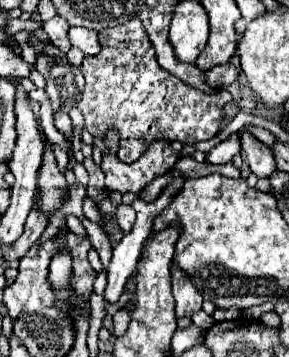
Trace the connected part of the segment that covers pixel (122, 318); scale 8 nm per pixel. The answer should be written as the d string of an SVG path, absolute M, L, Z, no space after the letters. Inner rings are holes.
M120 308L120 310L114 314L114 334L116 334L116 336L124 336L128 324L130 324L130 314L128 314L124 308Z

